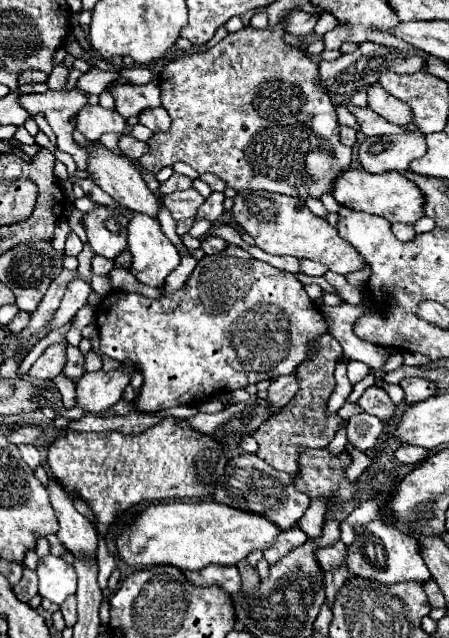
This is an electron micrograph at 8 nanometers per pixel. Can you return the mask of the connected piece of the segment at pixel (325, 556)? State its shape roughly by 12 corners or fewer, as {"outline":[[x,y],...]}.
{"outline":[[346,544],[316,548],[320,568],[336,568],[344,562]]}

